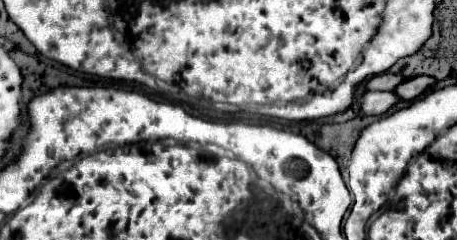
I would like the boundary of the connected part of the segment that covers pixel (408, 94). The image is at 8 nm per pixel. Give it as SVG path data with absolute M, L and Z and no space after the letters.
M415 76L415 78L409 78L409 80L401 82L401 84L393 90L393 94L399 96L401 100L413 100L413 98L417 98L419 94L423 94L433 82L435 82L435 80L429 78L429 76Z

